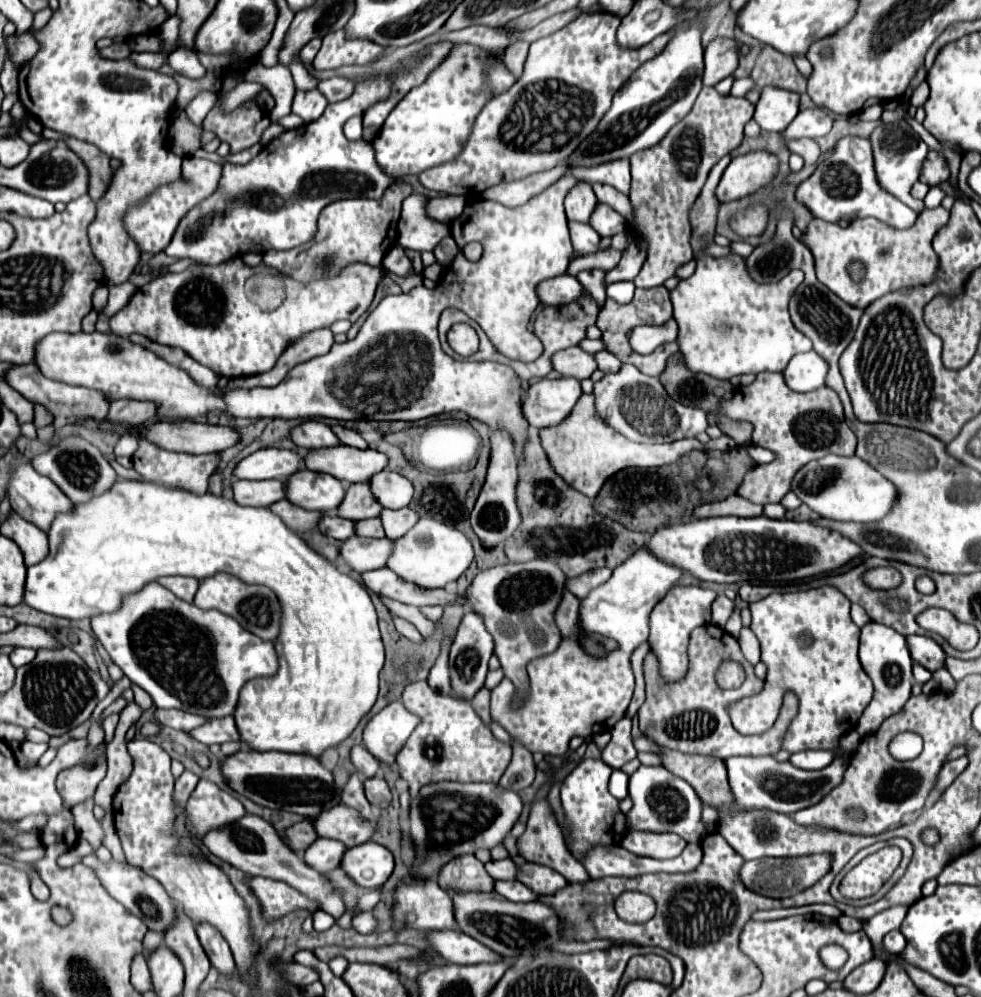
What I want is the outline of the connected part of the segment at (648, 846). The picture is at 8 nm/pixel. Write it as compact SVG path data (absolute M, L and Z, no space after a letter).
M639 830L629 832L625 842L621 844L633 854L651 856L651 858L675 858L677 854L681 854L686 845L687 842L677 834L639 832Z

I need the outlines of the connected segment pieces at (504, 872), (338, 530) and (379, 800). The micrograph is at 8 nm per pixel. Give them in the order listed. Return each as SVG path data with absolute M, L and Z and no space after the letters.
M505 858L505 860L497 860L497 862L487 862L485 864L487 872L495 878L495 880L517 880L517 864L511 860L511 858Z
M323 516L321 522L319 522L319 530L325 534L325 536L331 536L339 542L345 542L349 540L351 536L355 536L355 522L353 520L345 520L345 518L331 518L331 516Z
M369 778L365 780L365 796L373 806L387 808L391 804L391 790L383 778Z

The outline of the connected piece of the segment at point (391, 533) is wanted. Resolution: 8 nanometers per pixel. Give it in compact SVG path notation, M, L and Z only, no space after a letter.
M411 508L381 512L385 534L391 540L399 540L401 536L405 536L405 532L409 532L409 528L413 528L413 524L417 524L417 518L419 518L417 512L413 512Z

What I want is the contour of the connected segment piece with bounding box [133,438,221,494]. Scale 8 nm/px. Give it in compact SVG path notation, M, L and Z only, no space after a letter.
M139 438L139 448L133 454L133 468L141 474L143 480L149 482L157 482L163 486L171 486L171 488L183 488L195 494L205 494L207 486L209 486L209 476L219 468L221 456L219 454L181 454L181 452L169 452L159 448L157 444L153 444L151 440Z

